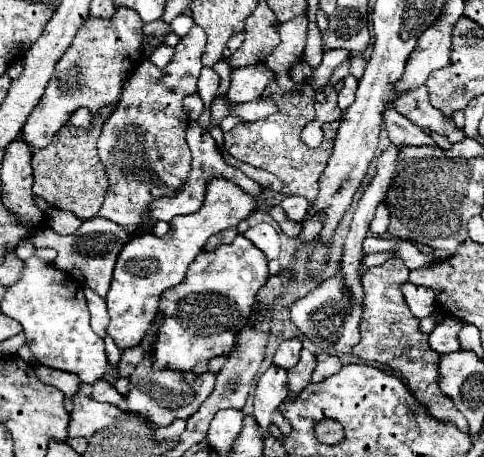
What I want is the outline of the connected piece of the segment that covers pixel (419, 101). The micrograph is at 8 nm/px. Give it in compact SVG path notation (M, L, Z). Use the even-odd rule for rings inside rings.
M418 87L414 91L408 91L406 95L398 97L396 101L392 101L392 105L396 107L398 113L402 113L404 117L408 117L414 125L422 127L422 129L430 129L436 133L430 133L430 137L440 145L440 147L448 147L450 143L462 141L466 137L464 129L458 129L456 123L452 119L448 119L446 115L442 115L442 111L434 109L428 101L428 93L426 87ZM448 137L448 141L446 141Z

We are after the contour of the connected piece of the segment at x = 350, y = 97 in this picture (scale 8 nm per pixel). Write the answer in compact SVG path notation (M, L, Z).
M350 75L350 77L346 77L344 79L344 87L342 87L342 91L338 93L338 107L342 109L342 111L346 111L346 107L350 107L352 103L354 103L354 99L356 99L356 89L358 89L358 81Z

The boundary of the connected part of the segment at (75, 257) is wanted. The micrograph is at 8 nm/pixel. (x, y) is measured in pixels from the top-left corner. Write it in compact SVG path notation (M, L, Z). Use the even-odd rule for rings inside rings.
M94 217L90 221L84 221L76 233L72 235L58 235L52 227L40 227L34 231L32 235L32 243L34 247L52 247L58 251L58 257L54 261L54 267L58 267L60 271L82 271L86 285L84 285L84 295L92 313L92 329L104 337L107 335L108 313L106 313L106 301L102 297L106 297L110 281L112 281L112 271L114 271L114 263L118 259L118 253L122 249L122 245L132 237L132 233L120 229L116 223L110 223L104 217Z

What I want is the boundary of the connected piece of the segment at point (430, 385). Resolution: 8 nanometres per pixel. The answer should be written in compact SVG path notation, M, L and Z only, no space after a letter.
M392 257L378 267L370 267L362 277L364 287L364 311L360 321L362 341L354 347L352 355L364 361L376 361L388 365L390 369L402 373L404 381L408 383L410 391L416 399L428 409L428 413L440 421L454 423L460 431L468 433L468 423L464 415L454 407L448 395L442 395L438 387L438 359L440 355L428 347L428 335L420 331L420 319L414 317L406 305L406 299L400 291L404 283L408 283L410 269L404 265L402 259Z

